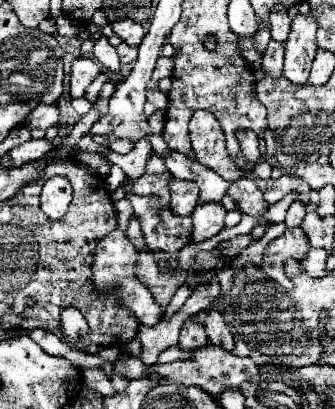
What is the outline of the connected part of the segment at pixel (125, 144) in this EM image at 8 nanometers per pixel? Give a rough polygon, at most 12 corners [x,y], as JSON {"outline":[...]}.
{"outline":[[116,139],[109,149],[121,155],[129,153],[134,143],[128,139]]}

